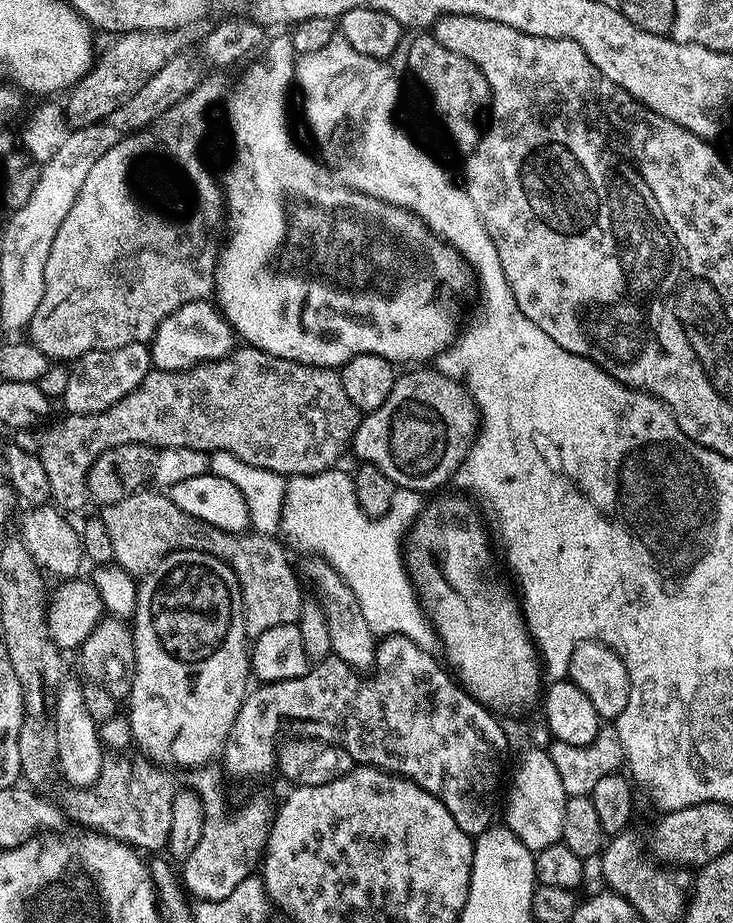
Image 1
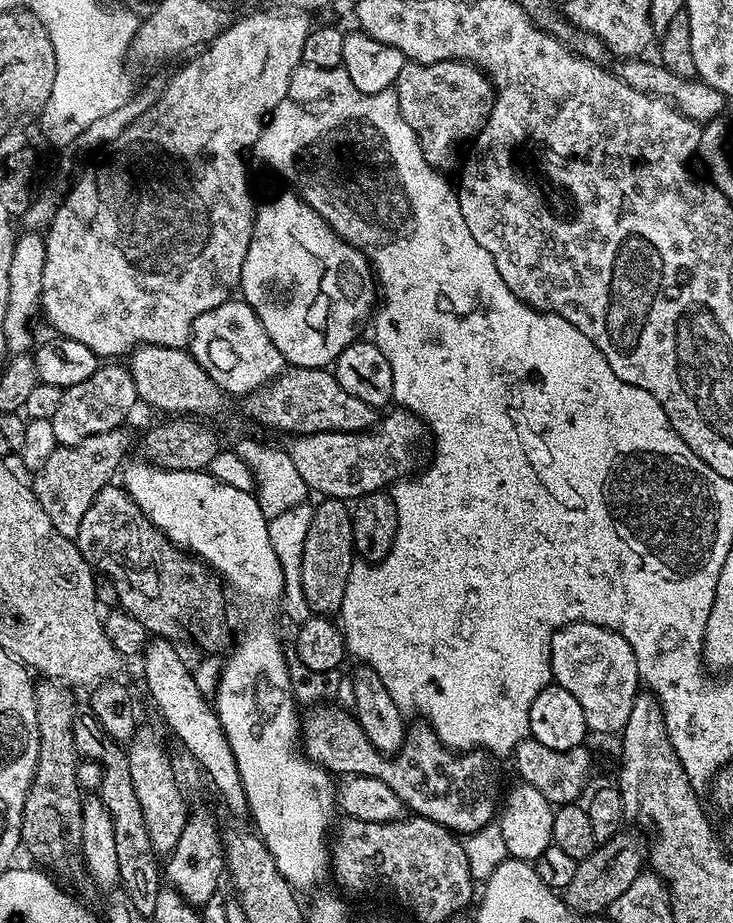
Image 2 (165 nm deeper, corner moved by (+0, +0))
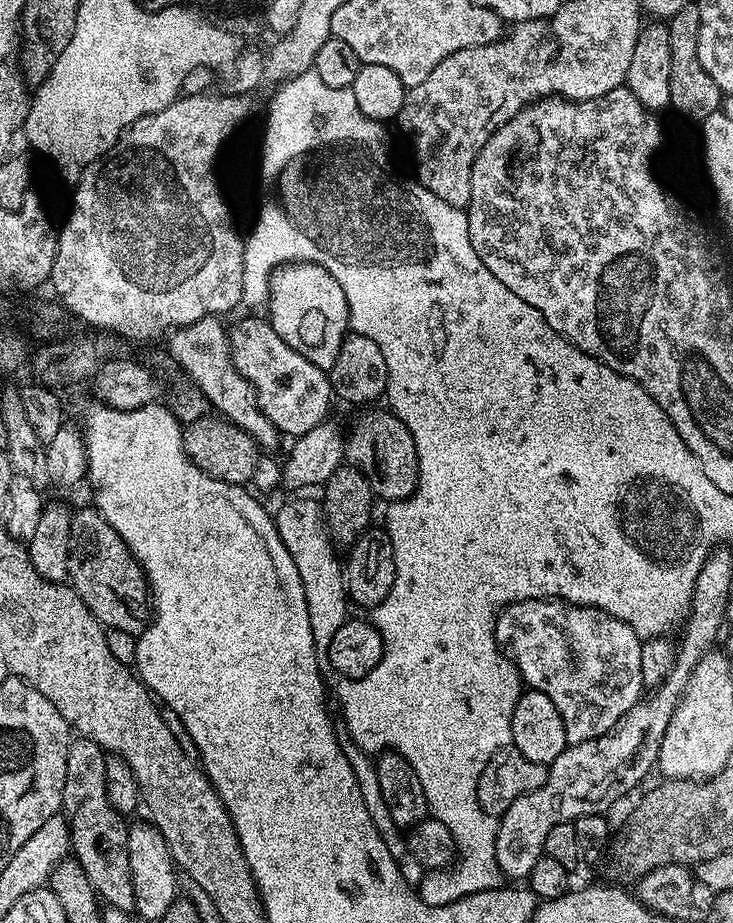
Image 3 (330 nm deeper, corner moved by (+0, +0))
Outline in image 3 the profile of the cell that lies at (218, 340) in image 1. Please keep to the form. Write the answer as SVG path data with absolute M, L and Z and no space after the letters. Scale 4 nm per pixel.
M267 319L240 320L233 328L231 325L228 342L232 345L232 361L238 374L252 384L262 414L270 418L281 434L295 438L324 423L329 415L328 407L334 401L329 373L302 358L298 350L286 346Z

